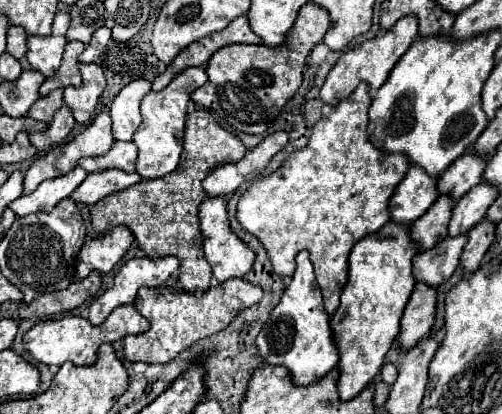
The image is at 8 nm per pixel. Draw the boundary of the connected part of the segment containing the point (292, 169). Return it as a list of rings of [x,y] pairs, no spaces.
[[[359,84],[347,100],[315,124],[305,148],[293,152],[271,176],[253,182],[237,204],[237,222],[265,246],[281,278],[293,276],[295,256],[301,250],[311,254],[329,316],[339,308],[351,248],[389,222],[389,198],[409,168],[405,156],[379,152],[369,142],[369,104],[369,88]]]

